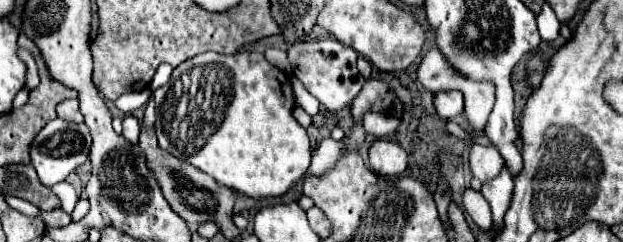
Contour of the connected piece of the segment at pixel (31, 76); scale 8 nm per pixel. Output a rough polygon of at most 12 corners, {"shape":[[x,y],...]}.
{"shape":[[18,49],[26,65],[26,87],[36,89],[40,83],[38,67],[32,53]]}

